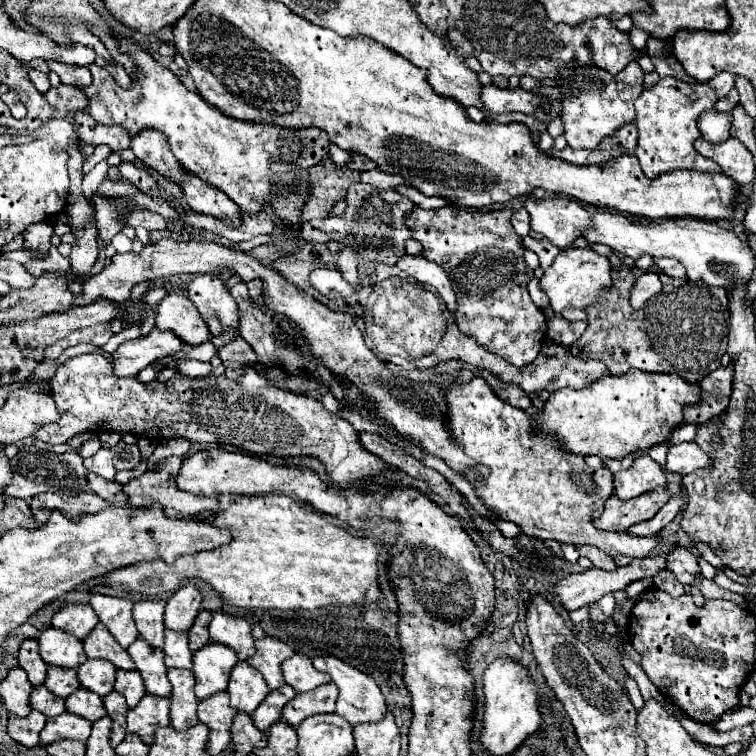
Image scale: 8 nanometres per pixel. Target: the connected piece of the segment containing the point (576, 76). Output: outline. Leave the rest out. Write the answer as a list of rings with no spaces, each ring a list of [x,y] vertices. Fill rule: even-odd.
[[[630,62],[622,72],[610,74],[604,72],[602,68],[596,68],[592,64],[584,66],[564,66],[558,72],[556,84],[560,86],[562,92],[562,108],[564,112],[560,114],[564,122],[564,138],[572,150],[596,150],[598,144],[606,138],[612,136],[616,130],[622,126],[630,124],[636,116],[634,110],[634,100],[640,96],[644,90],[644,72],[638,62]]]

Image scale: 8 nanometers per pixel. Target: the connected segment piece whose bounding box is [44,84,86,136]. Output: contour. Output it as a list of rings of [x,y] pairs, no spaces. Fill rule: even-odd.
[[[60,84],[58,88],[50,88],[44,98],[54,108],[52,118],[66,118],[68,122],[72,122],[77,136],[78,125],[74,120],[74,112],[86,108],[86,96],[82,96],[82,90],[76,86]]]

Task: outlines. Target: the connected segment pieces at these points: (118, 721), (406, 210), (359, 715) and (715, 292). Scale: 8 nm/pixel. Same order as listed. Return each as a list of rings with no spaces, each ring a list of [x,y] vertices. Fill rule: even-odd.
[[[110,692],[108,696],[104,696],[104,708],[108,712],[108,716],[112,718],[112,734],[110,734],[110,742],[116,746],[124,740],[126,736],[126,714],[128,714],[128,706],[126,700],[120,692]]]
[[[360,182],[348,188],[346,200],[348,200],[348,208],[344,216],[336,218],[336,224],[332,222],[332,232],[336,230],[340,234],[338,242],[350,244],[356,252],[360,252],[360,248],[368,250],[368,252],[360,252],[360,256],[366,260],[366,264],[360,264],[360,272],[374,274],[372,262],[384,262],[394,266],[398,258],[404,256],[404,242],[412,238],[410,226],[406,224],[406,216],[414,210],[414,202],[404,198],[396,190],[378,190],[372,188],[370,184],[360,184]],[[350,230],[356,236],[350,236]]]
[[[316,656],[316,658],[312,660],[312,664],[314,664],[314,668],[318,668],[318,670],[322,670],[322,672],[328,672],[330,678],[332,678],[332,682],[338,686],[338,690],[340,690],[338,702],[336,702],[336,714],[338,714],[338,716],[346,718],[350,724],[380,720],[380,718],[384,716],[384,712],[386,712],[384,696],[382,696],[380,688],[376,686],[376,682],[374,682],[368,674],[364,674],[364,672],[352,668],[350,664],[342,662],[342,660],[336,658],[336,656]]]
[[[622,266],[622,270],[612,270],[614,286],[610,288],[610,292],[602,294],[602,300],[598,300],[598,304],[592,304],[590,308],[586,308],[588,328],[570,346],[570,352],[582,360],[604,362],[610,374],[624,374],[630,368],[636,368],[642,372],[658,372],[658,374],[674,372],[674,374],[682,376],[688,384],[696,384],[704,376],[708,376],[712,370],[720,368],[720,360],[726,354],[728,318],[730,318],[728,294],[724,288],[708,286],[702,280],[670,278],[664,272],[660,272],[656,266],[650,266],[650,270],[660,276],[662,292],[656,294],[654,298],[650,298],[646,308],[642,308],[642,310],[634,310],[628,300],[630,292],[632,292],[632,284],[636,284],[642,270],[640,268],[626,268],[626,266]]]

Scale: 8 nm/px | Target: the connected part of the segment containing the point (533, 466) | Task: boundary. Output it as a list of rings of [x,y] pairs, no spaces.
[[[444,374],[440,378],[446,384],[446,432],[458,448],[490,470],[482,480],[468,474],[468,482],[476,490],[480,502],[494,516],[514,522],[528,536],[550,538],[566,544],[592,544],[610,556],[648,556],[656,546],[658,536],[634,538],[626,532],[604,532],[592,524],[592,518],[602,514],[606,498],[614,492],[610,470],[594,470],[584,462],[584,458],[562,454],[552,436],[532,436],[530,416],[500,400],[484,378],[474,376],[470,382],[458,382]]]

